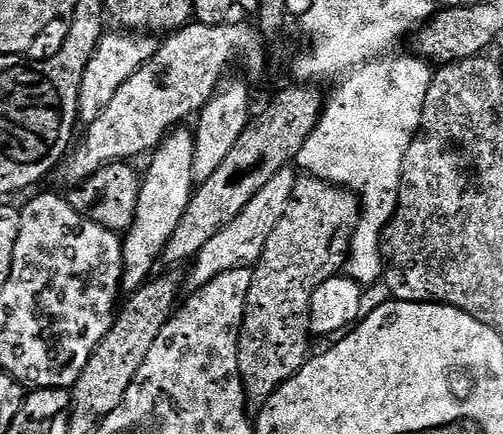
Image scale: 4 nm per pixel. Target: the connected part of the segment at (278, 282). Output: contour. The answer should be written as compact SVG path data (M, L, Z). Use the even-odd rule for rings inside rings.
M308 173L295 181L287 207L283 209L283 217L279 217L279 225L271 229L271 237L267 237L267 245L263 245L263 253L252 268L251 293L247 293L245 316L239 333L239 373L250 404L265 403L291 376L299 373L303 364L309 362L311 297L323 281L334 278L344 268L360 216L360 202L338 184L328 183Z

